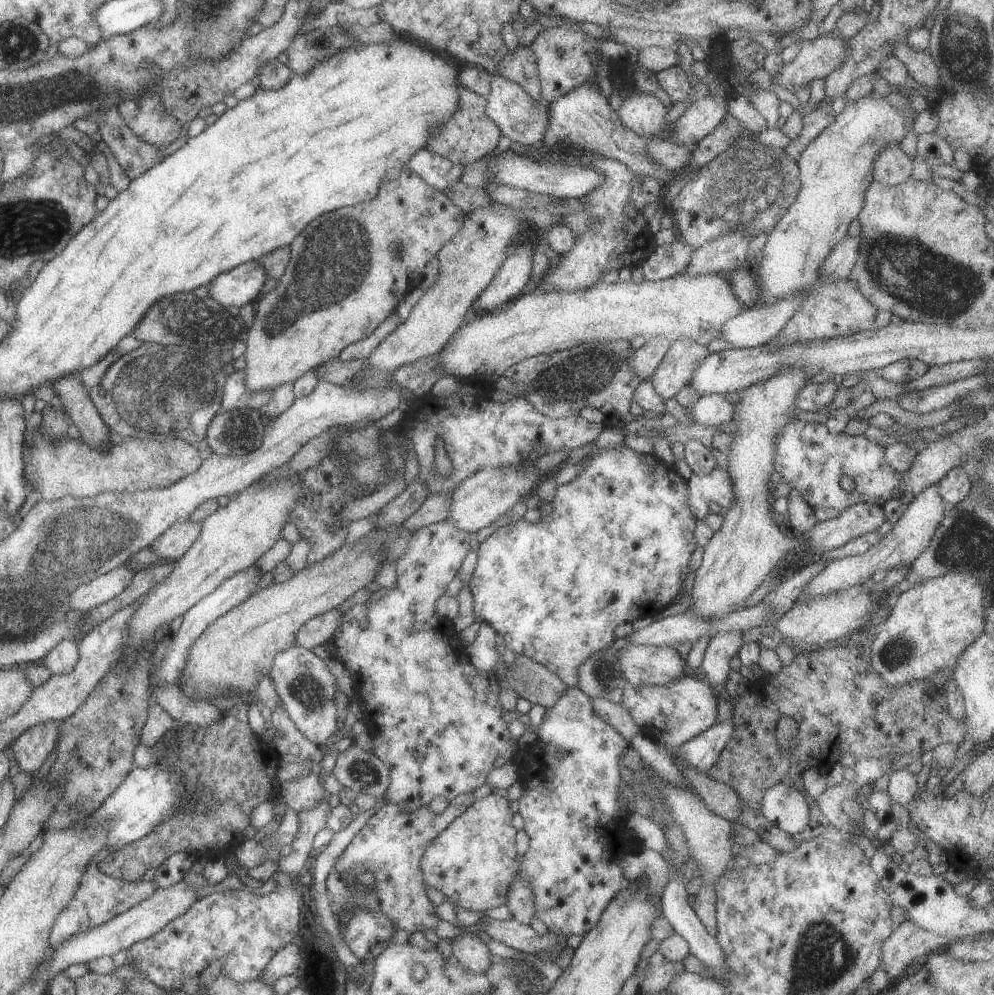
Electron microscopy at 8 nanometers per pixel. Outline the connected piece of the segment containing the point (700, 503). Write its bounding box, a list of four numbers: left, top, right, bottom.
[686,468,734,519]

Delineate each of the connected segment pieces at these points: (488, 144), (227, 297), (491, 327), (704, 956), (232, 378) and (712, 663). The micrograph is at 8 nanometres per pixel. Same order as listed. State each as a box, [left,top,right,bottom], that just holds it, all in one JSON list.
[[426,85,502,167],[206,261,267,310],[438,273,745,378],[660,871,726,978],[220,370,272,411],[697,630,743,690]]

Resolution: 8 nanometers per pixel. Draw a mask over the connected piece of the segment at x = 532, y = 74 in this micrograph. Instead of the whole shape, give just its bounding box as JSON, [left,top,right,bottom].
[496,44,543,102]

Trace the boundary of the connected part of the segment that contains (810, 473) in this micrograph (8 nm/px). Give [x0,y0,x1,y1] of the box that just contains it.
[772,419,903,512]

